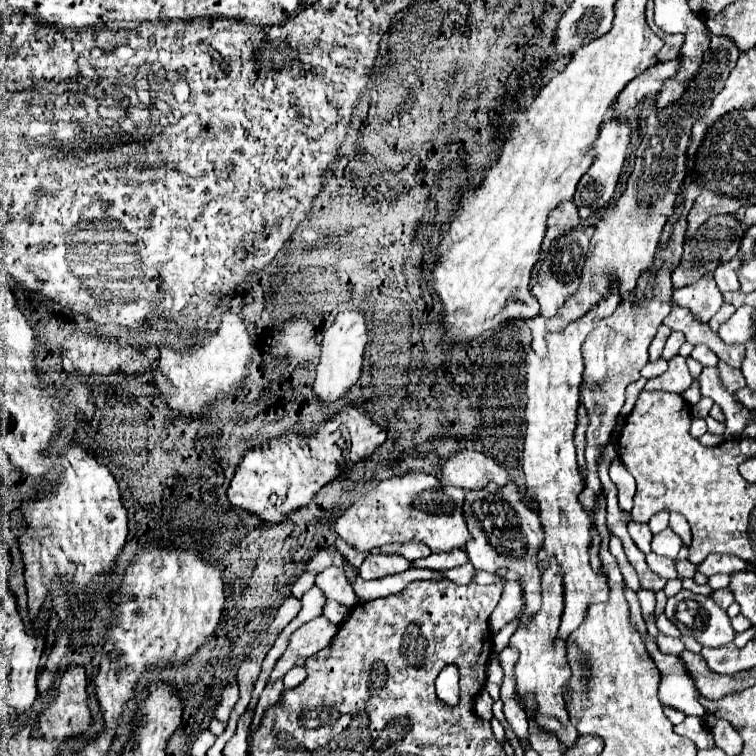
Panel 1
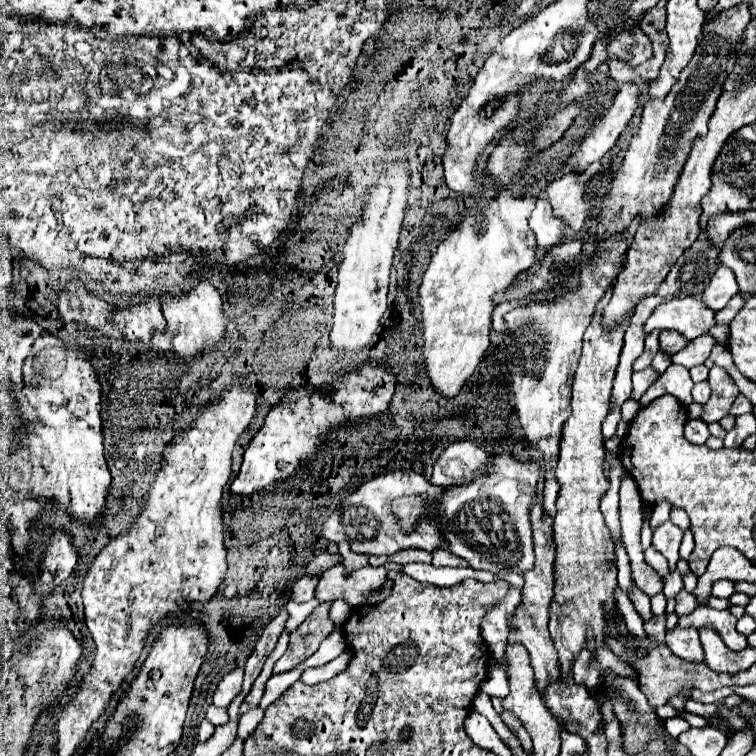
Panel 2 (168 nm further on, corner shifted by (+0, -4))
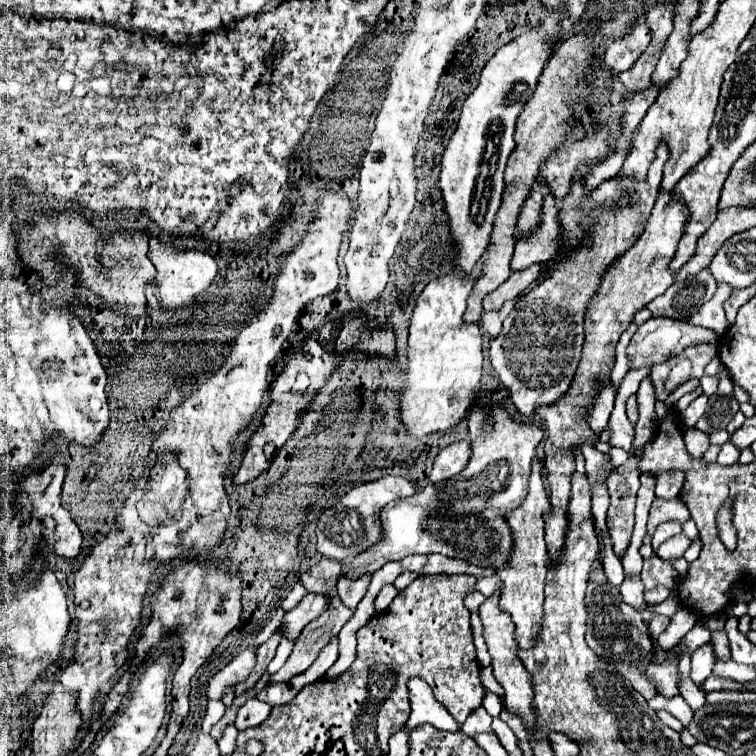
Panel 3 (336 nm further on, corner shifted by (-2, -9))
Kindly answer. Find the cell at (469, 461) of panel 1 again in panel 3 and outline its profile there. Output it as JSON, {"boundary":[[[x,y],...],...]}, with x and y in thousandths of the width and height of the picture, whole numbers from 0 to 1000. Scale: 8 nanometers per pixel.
{"boundary":[[[611,581],[606,586],[587,591],[579,599],[579,604],[574,607],[569,636],[582,639],[582,636],[590,636],[590,634],[606,628],[619,615],[622,602],[624,602],[624,591],[622,591],[619,581]]]}

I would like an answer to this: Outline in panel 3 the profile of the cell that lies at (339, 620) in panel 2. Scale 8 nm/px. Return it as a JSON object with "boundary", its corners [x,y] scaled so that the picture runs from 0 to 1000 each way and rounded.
{"boundary":[[[481,758],[476,763],[450,763],[447,766],[447,787],[452,798],[463,806],[471,806],[471,800],[484,787],[484,779],[489,774],[489,758]]]}

